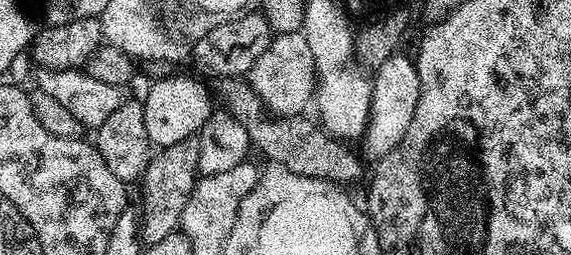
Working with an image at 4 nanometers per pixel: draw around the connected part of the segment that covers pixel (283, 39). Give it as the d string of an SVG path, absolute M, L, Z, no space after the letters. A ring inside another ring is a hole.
M302 31L281 32L272 39L271 44L253 62L247 71L246 81L251 89L261 98L264 108L277 116L298 116L306 113L312 103L317 87L313 50L309 50L309 42L304 38Z

